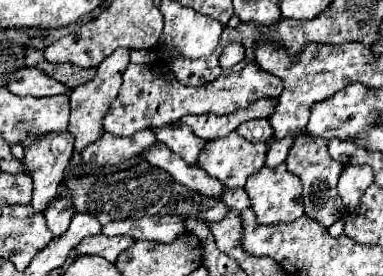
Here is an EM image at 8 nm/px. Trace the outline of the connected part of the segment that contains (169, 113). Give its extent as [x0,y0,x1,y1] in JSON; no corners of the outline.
[104,63,282,137]

